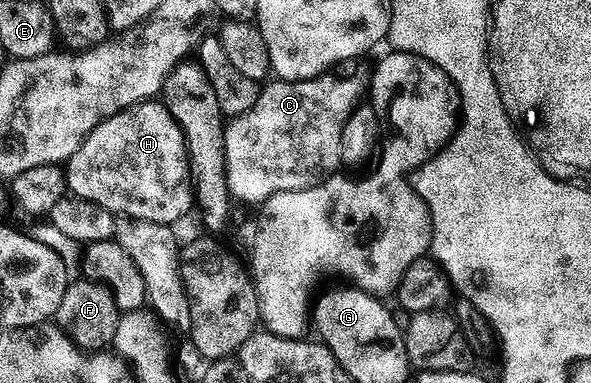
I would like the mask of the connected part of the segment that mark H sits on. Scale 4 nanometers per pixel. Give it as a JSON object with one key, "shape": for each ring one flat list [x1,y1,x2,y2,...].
{"shape":[[152,99,150,101,139,101,136,105,130,105,129,108,123,109,119,113,115,113,111,117,103,118,100,125,96,125,93,132,88,135,81,143,81,147,74,155,65,162,65,189,72,197,80,197,89,203,97,203,101,207,105,207,113,214,119,217,132,217,133,219,145,219,153,223,161,223,162,225,174,226,175,221,179,221,187,212,193,209,193,186,191,183,191,168,187,162,187,148,185,147,185,139,183,132,178,123,173,119,173,115,168,111,162,100]]}

